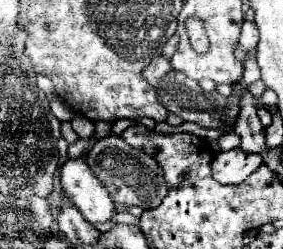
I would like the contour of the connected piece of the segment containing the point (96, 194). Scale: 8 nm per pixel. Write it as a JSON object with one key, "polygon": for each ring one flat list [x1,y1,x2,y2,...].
{"polygon":[[84,157,70,159,62,167,62,187,74,205,80,209,86,221,106,223,114,217,114,201,108,191,98,183,90,167,86,167]]}

